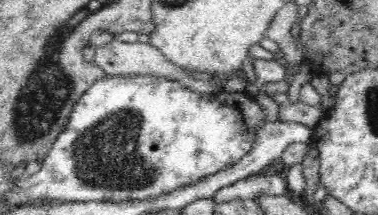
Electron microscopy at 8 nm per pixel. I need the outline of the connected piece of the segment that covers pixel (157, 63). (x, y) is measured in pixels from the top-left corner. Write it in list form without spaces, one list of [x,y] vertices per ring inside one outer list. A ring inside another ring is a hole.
[[[113,39],[106,45],[96,48],[94,54],[94,63],[101,67],[106,74],[157,74],[165,78],[171,78],[182,82],[187,88],[196,90],[201,94],[211,94],[212,91],[219,88],[220,84],[225,82],[225,77],[215,76],[208,80],[197,80],[185,73],[180,66],[173,64],[165,55],[150,42],[118,42]]]

